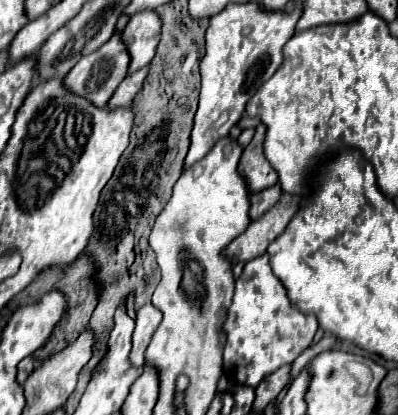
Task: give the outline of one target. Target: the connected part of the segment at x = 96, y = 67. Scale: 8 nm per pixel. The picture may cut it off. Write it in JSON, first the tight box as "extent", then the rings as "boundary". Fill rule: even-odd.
{"extent":[65,32,131,108],"boundary":[[[119,32],[119,34],[113,34],[111,40],[105,42],[99,50],[91,52],[91,54],[85,56],[83,60],[79,60],[79,62],[71,68],[71,72],[67,74],[65,82],[67,82],[67,86],[69,86],[75,94],[87,98],[87,100],[93,102],[97,108],[103,108],[103,106],[107,106],[107,102],[109,102],[109,98],[113,96],[113,92],[115,92],[115,88],[119,86],[119,82],[125,78],[127,68],[129,68],[129,62],[131,62],[131,58],[129,58],[127,46],[123,44],[121,32]],[[113,56],[115,56],[115,66],[113,66]]]}

